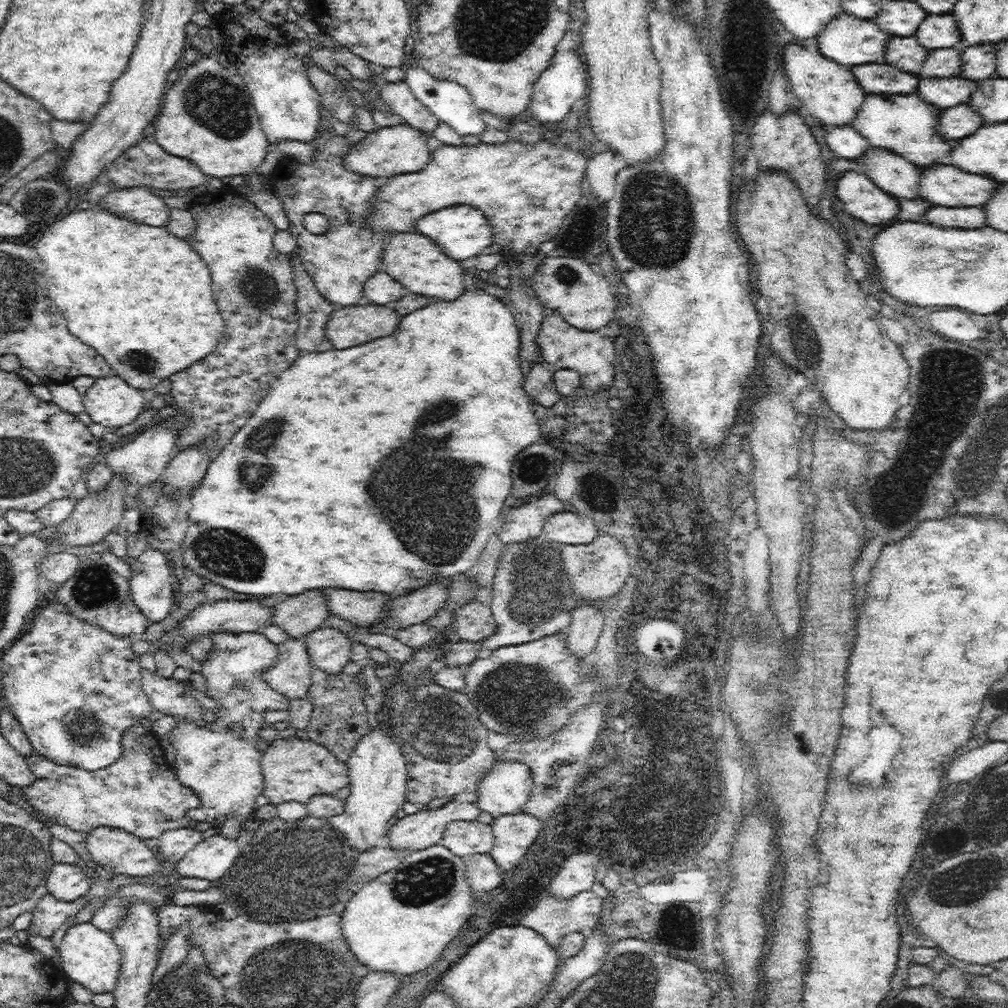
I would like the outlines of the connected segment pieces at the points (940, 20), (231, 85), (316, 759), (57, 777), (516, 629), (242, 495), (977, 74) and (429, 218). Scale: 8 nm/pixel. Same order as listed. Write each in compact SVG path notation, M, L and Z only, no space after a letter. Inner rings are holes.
M932 14L920 24L916 38L926 48L948 48L960 42L960 30L950 14Z
M203 53L200 60L182 68L179 79L165 92L164 112L154 125L154 139L168 154L194 160L206 176L220 179L226 176L251 176L254 172L246 168L260 166L271 147L263 128L260 128L252 94L244 79L233 68L224 68L217 57L217 53L210 56ZM186 92L190 92L190 116L188 104L184 108ZM220 130L230 130L230 138Z
M296 736L272 741L262 754L261 769L263 795L275 806L293 801L307 804L316 794L336 795L340 789L349 786L345 762L337 759L324 745Z
M138 723L124 732L121 740L122 754L116 762L106 768L90 772L72 765L59 765L36 752L27 756L30 770L36 775L35 782L22 787L23 799L35 810L35 816L44 823L62 824L72 830L89 833L99 826L109 826L124 829L127 833L135 834L141 839L159 838L165 830L188 827L187 812L200 805L198 796L178 781L174 769L169 766L160 745L160 738L153 730Z
M542 530L538 538L506 544L490 586L489 606L496 620L496 632L482 640L482 646L494 651L569 630L572 606L578 606L579 601L566 578L562 545L552 540L548 530Z
M479 284L474 291L466 289L460 298L456 298L454 301L444 301L434 299L428 306L408 314L402 318L400 326L396 328L394 334L386 336L386 338L380 338L380 340L372 340L368 344L362 344L362 346L352 346L348 350L330 350L330 352L306 352L300 353L300 358L288 368L284 370L284 374L278 376L278 380L271 383L270 392L264 400L260 401L260 406L257 406L254 410L254 414L248 418L248 422L244 426L237 430L236 434L232 436L232 441L218 454L212 457L209 462L206 474L202 478L202 482L194 488L192 492L191 502L192 508L190 509L190 528L186 531L183 539L183 549L180 549L177 554L183 560L183 565L194 573L202 576L202 578L208 578L216 584L220 584L224 588L229 588L234 592L241 592L242 594L252 594L254 598L260 599L260 594L278 594L282 592L287 595L297 595L303 593L306 590L312 590L312 588L348 588L348 590L374 590L374 592L382 592L391 596L402 596L409 594L412 590L416 590L418 587L428 584L428 582L434 582L436 578L456 578L464 574L472 573L473 568L476 566L479 556L483 553L484 547L486 546L489 536L498 532L498 528L501 525L500 510L504 506L504 500L510 495L512 488L512 460L518 452L522 452L527 446L534 444L536 441L541 440L540 427L538 426L537 418L533 415L533 409L530 410L530 399L524 392L524 376L520 372L520 364L518 362L512 362L512 360L518 360L519 352L521 349L519 327L516 325L516 314L510 306L505 305L496 299L493 295L490 295L484 291L482 284Z
M976 44L976 46L966 46L962 48L961 61L962 70L960 76L968 80L982 80L996 75L997 47L988 44Z
M455 205L430 214L424 214L415 224L417 233L432 239L436 245L454 260L466 260L471 256L487 252L493 244L492 227L484 213L469 205Z

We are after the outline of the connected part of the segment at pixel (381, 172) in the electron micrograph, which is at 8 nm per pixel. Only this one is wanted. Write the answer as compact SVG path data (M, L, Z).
M406 122L389 127L380 127L369 131L366 136L353 143L344 157L344 168L360 175L368 175L376 180L387 180L400 175L415 173L428 166L433 147L435 146L430 134L412 128Z

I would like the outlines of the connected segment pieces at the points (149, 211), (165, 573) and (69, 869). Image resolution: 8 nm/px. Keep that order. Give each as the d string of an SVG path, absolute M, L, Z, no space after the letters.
M133 187L108 192L102 198L102 209L150 226L164 226L170 211L164 198L152 194L148 187Z
M148 544L142 554L135 558L135 562L129 578L132 601L149 621L160 622L170 614L170 608L174 606L174 592L170 577L176 571L169 564L170 556Z
M53 862L46 876L46 892L64 902L87 894L93 879L77 864Z

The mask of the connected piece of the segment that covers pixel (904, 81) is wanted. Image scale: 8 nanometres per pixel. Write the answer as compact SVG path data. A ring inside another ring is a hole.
M868 64L852 68L854 76L866 92L896 92L896 94L910 94L918 86L918 78L906 72L896 70L888 64Z

